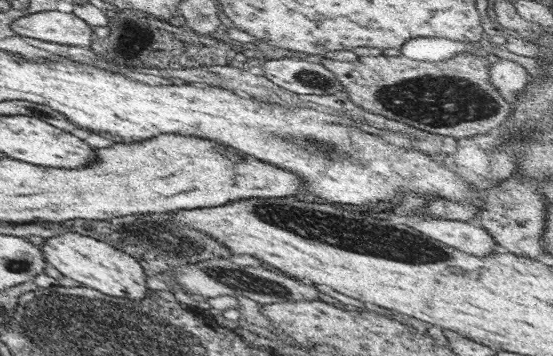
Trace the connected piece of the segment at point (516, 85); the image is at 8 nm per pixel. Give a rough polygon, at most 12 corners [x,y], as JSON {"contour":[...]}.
{"contour":[[510,60],[494,62],[488,77],[508,103],[525,89],[528,76]]}

